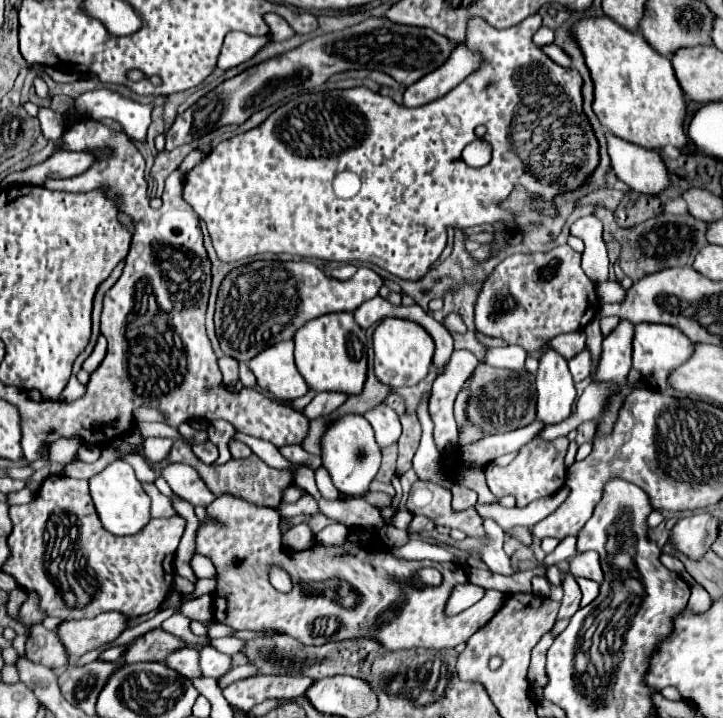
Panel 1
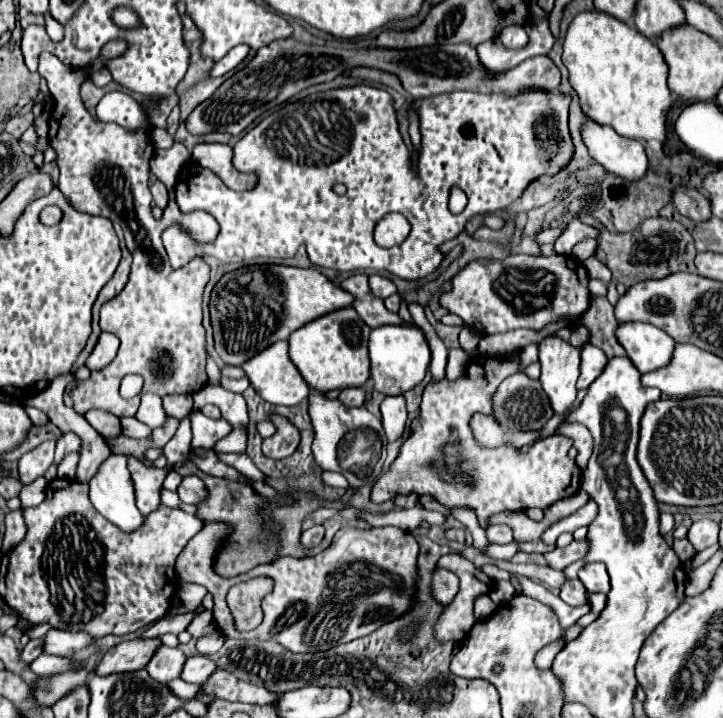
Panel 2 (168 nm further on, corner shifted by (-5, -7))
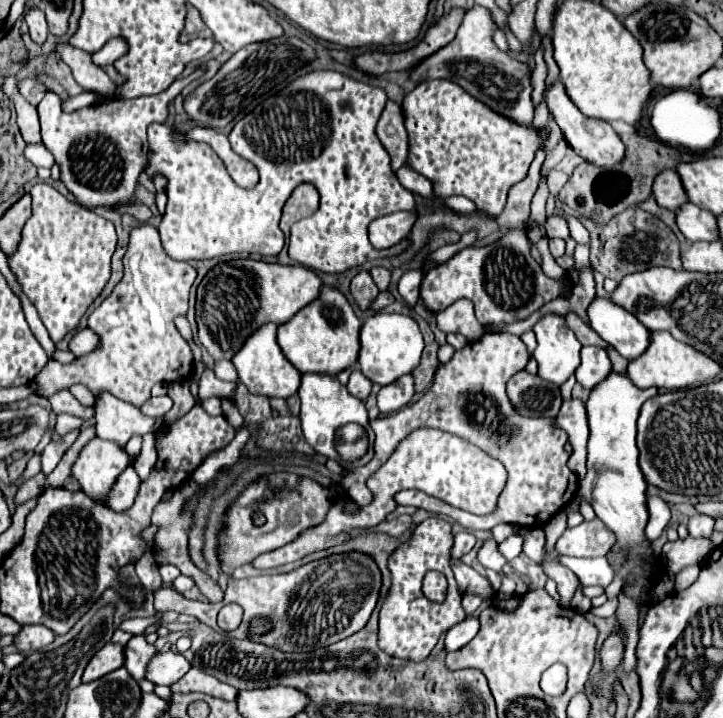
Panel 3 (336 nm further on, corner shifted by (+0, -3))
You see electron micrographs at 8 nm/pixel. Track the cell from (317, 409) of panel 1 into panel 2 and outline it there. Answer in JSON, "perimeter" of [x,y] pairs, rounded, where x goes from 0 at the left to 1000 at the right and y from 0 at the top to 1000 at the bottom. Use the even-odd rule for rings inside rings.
{"perimeter":[[[476,540],[470,546],[470,560],[479,565],[501,565],[506,560],[506,543],[503,540]]]}

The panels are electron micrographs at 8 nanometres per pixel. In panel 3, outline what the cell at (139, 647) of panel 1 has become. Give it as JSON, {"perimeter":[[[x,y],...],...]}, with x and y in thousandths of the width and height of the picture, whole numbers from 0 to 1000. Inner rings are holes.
{"perimeter":[[[145,897],[120,925],[118,939],[115,939],[115,950],[129,950],[162,930],[170,928],[170,897]]]}

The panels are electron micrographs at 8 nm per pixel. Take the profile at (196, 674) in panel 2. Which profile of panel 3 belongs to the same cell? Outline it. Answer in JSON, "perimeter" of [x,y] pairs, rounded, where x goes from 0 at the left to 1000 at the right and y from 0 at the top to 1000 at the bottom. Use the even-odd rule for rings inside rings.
{"perimeter":[[[237,905],[220,908],[203,930],[203,947],[214,950],[214,953],[237,955],[237,953],[248,950],[248,944],[253,944],[253,939],[259,939],[259,933],[264,933],[264,925],[259,922],[259,916],[253,916],[253,911],[237,908]]]}

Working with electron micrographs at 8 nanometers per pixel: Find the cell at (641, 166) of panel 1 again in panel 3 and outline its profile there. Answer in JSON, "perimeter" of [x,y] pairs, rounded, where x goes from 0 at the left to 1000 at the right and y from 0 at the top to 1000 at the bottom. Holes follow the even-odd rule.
{"perimeter":[[[770,111],[770,114],[762,120],[762,125],[757,128],[754,136],[757,136],[759,156],[768,162],[770,173],[776,175],[784,201],[787,201],[801,217],[806,217],[812,226],[817,226],[817,228],[823,228],[823,231],[848,231],[851,226],[859,226],[859,223],[862,223],[864,203],[862,203],[862,195],[856,192],[856,187],[848,181],[848,175],[845,175],[842,170],[837,170],[837,167],[826,167],[826,164],[809,162],[809,159],[790,142],[790,136],[784,134],[779,114]]]}

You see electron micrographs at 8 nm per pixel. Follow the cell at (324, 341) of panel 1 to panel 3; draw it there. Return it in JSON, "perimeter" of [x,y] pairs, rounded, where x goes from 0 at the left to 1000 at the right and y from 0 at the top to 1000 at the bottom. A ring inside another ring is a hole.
{"perimeter":[[[447,398],[438,418],[414,432],[408,443],[389,451],[383,460],[383,479],[389,482],[394,499],[416,521],[452,521],[466,524],[469,518],[494,507],[497,499],[497,460],[499,446],[488,435],[483,418],[463,401]]]}

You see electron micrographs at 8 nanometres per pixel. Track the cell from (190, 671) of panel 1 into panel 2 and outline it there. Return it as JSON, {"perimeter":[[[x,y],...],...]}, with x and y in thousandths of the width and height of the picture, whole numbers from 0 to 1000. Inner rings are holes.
{"perimeter":[[[224,897],[202,925],[202,933],[210,947],[230,953],[241,944],[249,944],[249,928],[254,928],[254,916],[257,914],[249,903],[235,903]]]}

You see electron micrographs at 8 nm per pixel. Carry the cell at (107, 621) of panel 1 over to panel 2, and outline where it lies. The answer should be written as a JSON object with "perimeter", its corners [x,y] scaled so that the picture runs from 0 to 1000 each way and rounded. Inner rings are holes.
{"perimeter":[[[69,875],[61,886],[58,905],[64,911],[75,911],[75,914],[100,914],[102,908],[113,905],[124,894],[127,894],[127,889],[116,880],[91,880],[91,877],[86,880],[86,877]]]}

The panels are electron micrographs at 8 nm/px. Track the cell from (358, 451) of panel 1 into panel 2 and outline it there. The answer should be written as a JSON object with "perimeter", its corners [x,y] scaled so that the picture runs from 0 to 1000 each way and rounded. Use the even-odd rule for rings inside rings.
{"perimeter":[[[429,543],[429,552],[426,552],[426,574],[429,574],[429,582],[432,582],[432,596],[434,596],[434,616],[432,616],[432,630],[434,630],[434,638],[440,643],[440,649],[445,655],[462,655],[462,657],[473,657],[477,666],[481,669],[484,678],[497,680],[506,674],[517,674],[519,666],[515,663],[506,666],[495,666],[492,662],[483,656],[476,656],[467,646],[467,635],[465,635],[465,621],[467,616],[473,613],[473,607],[484,599],[492,599],[498,593],[509,593],[509,596],[528,596],[528,588],[526,582],[520,582],[517,577],[512,577],[503,565],[498,568],[490,568],[490,565],[476,565],[470,557],[456,557],[451,554],[445,546],[440,543]]]}

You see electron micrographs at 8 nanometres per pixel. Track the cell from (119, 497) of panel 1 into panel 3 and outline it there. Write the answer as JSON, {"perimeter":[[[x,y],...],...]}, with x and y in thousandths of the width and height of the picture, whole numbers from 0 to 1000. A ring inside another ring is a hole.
{"perimeter":[[[129,610],[101,646],[101,663],[112,674],[112,682],[142,702],[159,677],[165,660],[178,649],[178,635],[159,616]]]}

